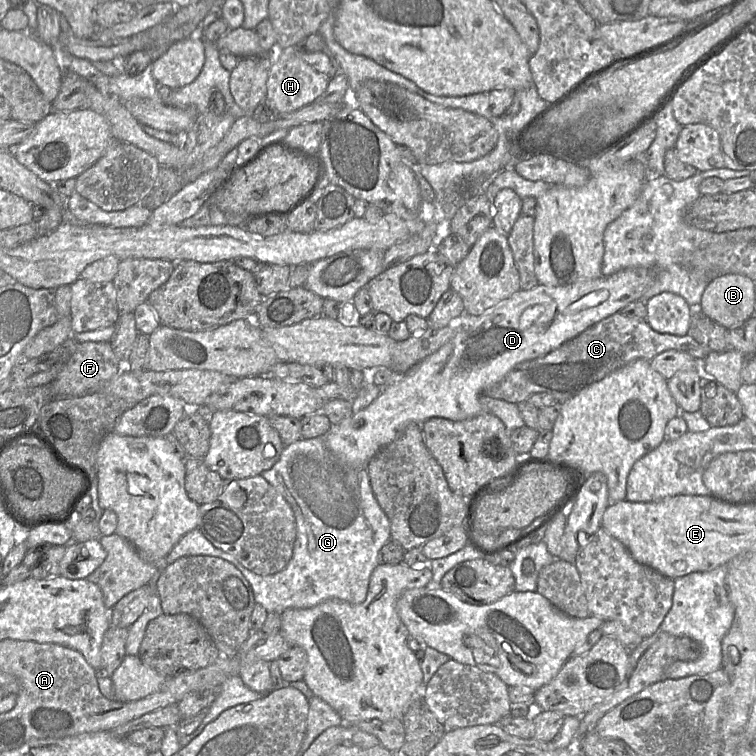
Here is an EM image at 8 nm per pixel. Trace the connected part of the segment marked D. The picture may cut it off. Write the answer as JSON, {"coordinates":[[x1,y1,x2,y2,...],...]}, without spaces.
{"coordinates":[[626,268,611,275,602,275,601,277,596,279,577,281,570,285,550,287,539,284,530,290,521,289,520,291,512,294,508,299,501,301,498,305,489,309,480,316,472,316,464,312,461,315,463,326,450,341,448,341,434,353,430,354,429,356,418,362,400,379,395,379,393,373,393,381,381,391,380,395,368,407,358,412,357,414,352,414,350,417,346,418,339,424,332,425,330,430,325,435,320,437,324,437,326,447,342,463,353,469,366,469,366,465,368,464,368,462,382,448,393,442,409,424,415,423,421,425,426,420,433,417,445,418,452,421,463,421,484,413,485,409,480,402,480,398,483,396,485,390,488,387,501,381,516,365,524,361,533,360,547,355,551,351,559,348,566,341,578,336,580,333,582,333,584,330,597,323,598,321,618,311,621,311,621,309,628,303,639,300,644,292,652,285,653,281,654,273,648,268]]}

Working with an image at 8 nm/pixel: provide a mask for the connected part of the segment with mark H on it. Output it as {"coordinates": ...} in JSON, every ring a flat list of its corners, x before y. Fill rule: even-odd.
{"coordinates":[[277,44,268,52,271,61,269,76,267,80,267,94,265,103,277,112,293,112,311,104,319,99,327,90,331,77,316,71,312,66,307,64,298,56,296,49,284,49]]}

